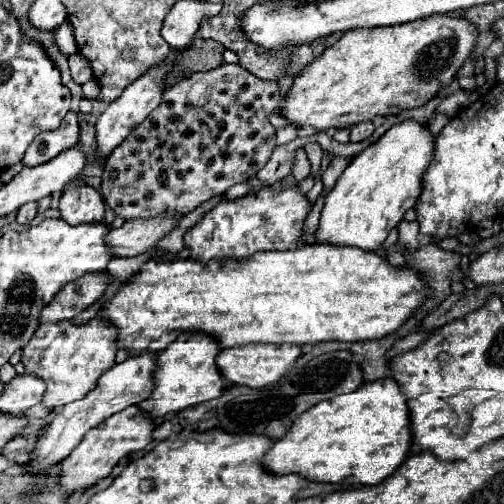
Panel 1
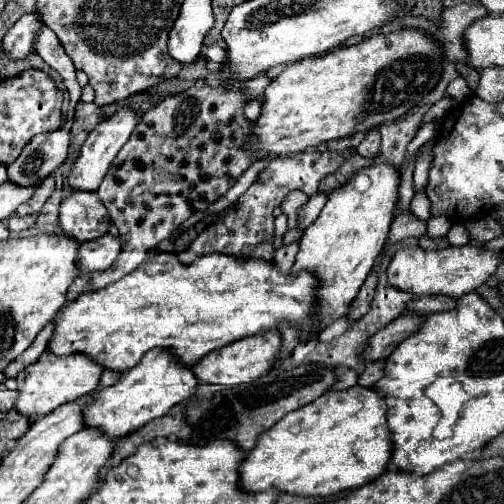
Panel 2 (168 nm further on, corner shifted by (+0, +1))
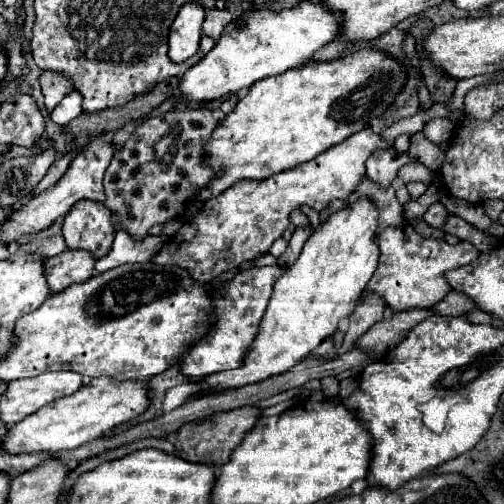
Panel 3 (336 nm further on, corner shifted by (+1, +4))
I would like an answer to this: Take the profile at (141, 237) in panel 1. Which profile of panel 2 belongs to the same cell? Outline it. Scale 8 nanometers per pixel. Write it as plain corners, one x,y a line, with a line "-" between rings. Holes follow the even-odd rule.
105,233
101,239
91,239
89,243
81,243
79,249
79,271
103,271
109,269
121,253
121,237
113,237

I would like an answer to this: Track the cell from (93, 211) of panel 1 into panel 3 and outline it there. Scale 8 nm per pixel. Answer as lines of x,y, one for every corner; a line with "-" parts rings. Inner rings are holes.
80,200
64,218
64,240
70,250
88,250
96,258
110,252
114,242
114,224
110,210
92,200

